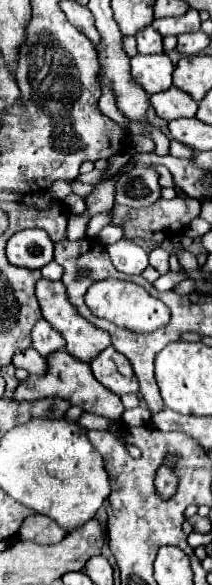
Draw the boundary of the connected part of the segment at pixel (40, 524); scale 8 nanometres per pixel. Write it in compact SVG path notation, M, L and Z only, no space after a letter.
M31 515L19 527L19 539L35 541L35 543L59 543L65 537L65 529L61 529L55 521L45 515Z

